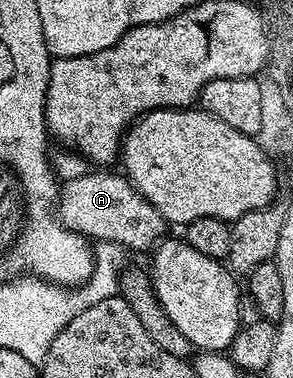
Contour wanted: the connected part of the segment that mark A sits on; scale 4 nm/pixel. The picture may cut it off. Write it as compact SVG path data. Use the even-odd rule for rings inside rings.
M114 170L90 171L94 172L86 172L83 176L74 176L67 184L65 181L61 185L56 205L58 221L73 232L93 238L95 241L107 240L113 244L120 244L131 253L146 251L149 253L167 235L168 221L162 217L160 210L156 210L156 206L152 206L152 202L148 202L148 198L144 198L144 194L138 192L125 175L117 176L116 173L110 172Z

